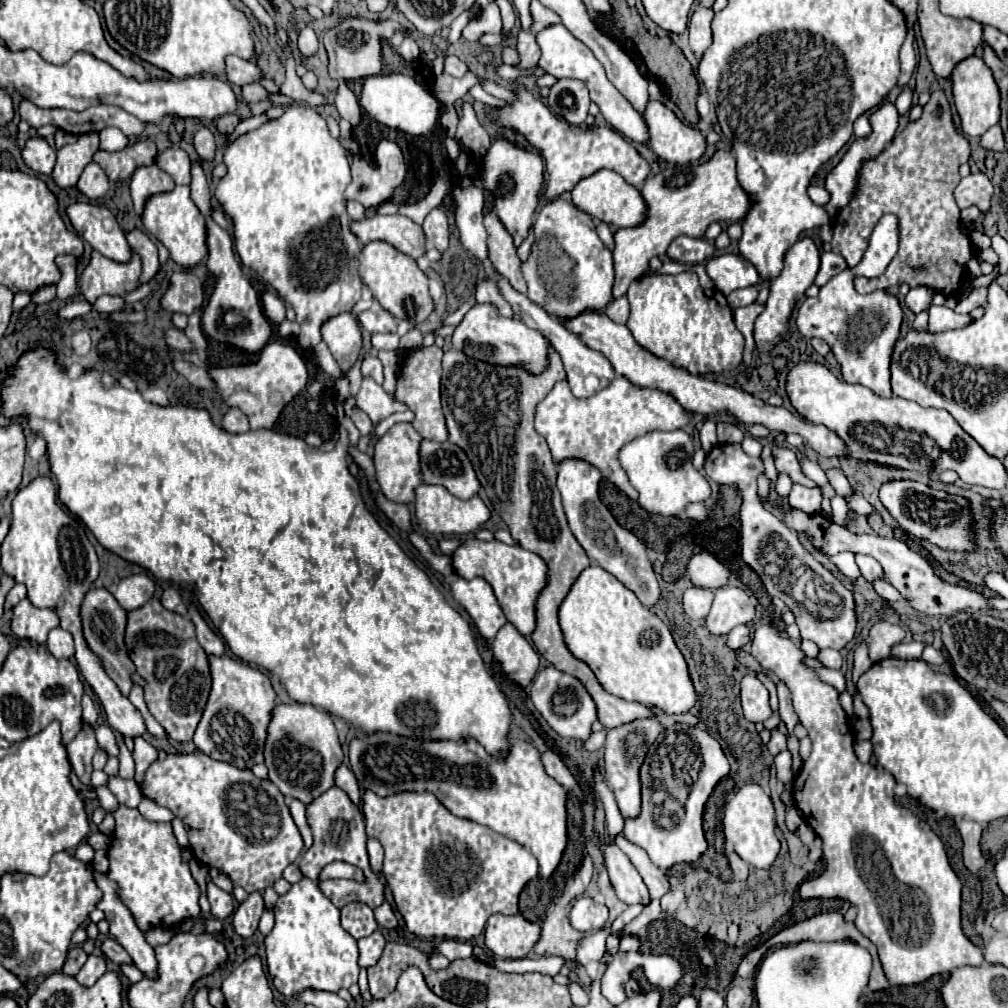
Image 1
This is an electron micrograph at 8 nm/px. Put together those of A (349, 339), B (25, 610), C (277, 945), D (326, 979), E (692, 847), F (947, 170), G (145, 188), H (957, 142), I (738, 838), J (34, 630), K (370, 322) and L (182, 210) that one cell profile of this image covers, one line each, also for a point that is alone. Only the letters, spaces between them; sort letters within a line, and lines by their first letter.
A
B J
C D
E
F H
G
I
K
L

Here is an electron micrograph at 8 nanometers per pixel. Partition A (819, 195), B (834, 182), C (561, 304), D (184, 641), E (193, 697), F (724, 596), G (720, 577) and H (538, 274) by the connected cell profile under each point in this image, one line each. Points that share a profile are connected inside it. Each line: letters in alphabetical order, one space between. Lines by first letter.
A
B
C H
D E
F
G

